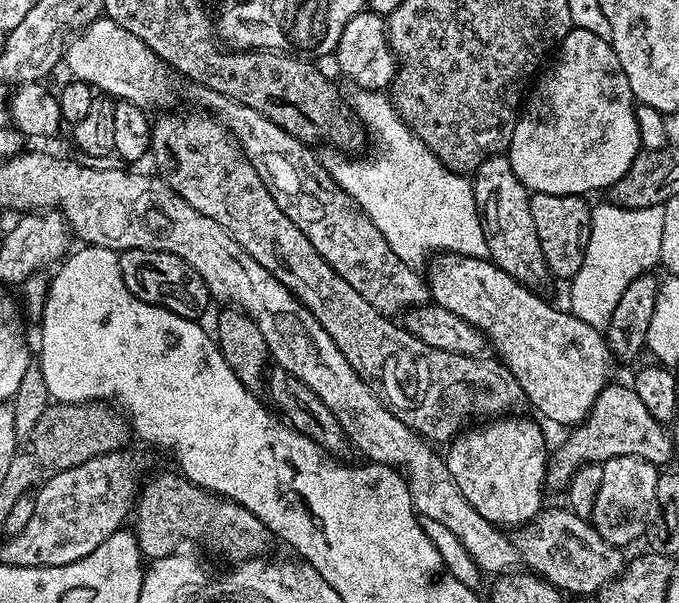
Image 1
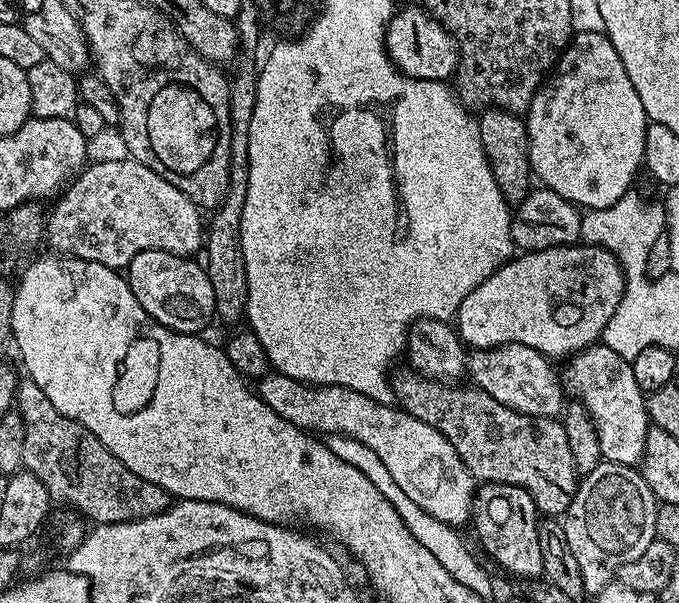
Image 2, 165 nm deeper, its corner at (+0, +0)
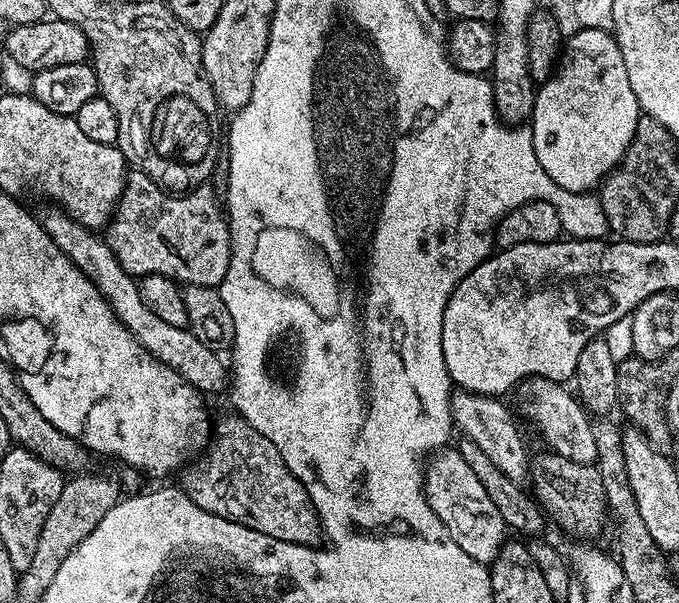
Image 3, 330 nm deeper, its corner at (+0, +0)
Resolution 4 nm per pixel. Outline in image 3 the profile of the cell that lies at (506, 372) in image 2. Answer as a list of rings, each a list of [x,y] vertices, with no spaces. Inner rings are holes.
[[[541,376],[525,379],[519,385],[518,393],[523,399],[520,408],[524,416],[544,435],[545,440],[557,456],[570,462],[595,465],[598,449],[594,446],[594,430],[592,420],[583,404],[571,391],[567,392],[564,384],[555,384]]]

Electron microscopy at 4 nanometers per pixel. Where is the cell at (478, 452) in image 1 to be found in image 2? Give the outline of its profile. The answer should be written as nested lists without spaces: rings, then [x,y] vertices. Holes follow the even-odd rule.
[[[481,483],[476,489],[476,498],[472,502],[471,523],[476,524],[476,536],[480,544],[509,572],[512,576],[521,576],[527,582],[535,581],[543,577],[544,567],[542,566],[542,546],[538,542],[538,530],[540,529],[541,517],[534,498],[522,486],[513,484],[489,484]]]

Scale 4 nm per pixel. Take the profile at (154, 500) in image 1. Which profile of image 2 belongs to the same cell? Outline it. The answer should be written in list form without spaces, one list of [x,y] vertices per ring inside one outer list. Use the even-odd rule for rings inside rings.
[[[27,378],[21,379],[16,386],[15,407],[24,420],[26,430],[26,442],[22,446],[22,458],[24,468],[36,475],[38,482],[46,486],[46,490],[52,495],[53,501],[64,506],[73,506],[89,521],[96,524],[121,524],[131,520],[141,520],[147,516],[157,516],[159,512],[167,512],[170,507],[170,497],[162,490],[162,486],[154,486],[154,482],[146,482],[146,478],[138,478],[134,470],[126,470],[102,442],[86,426],[74,422],[74,418],[66,418],[58,410],[54,410],[54,402],[42,394],[42,390],[34,381]]]

